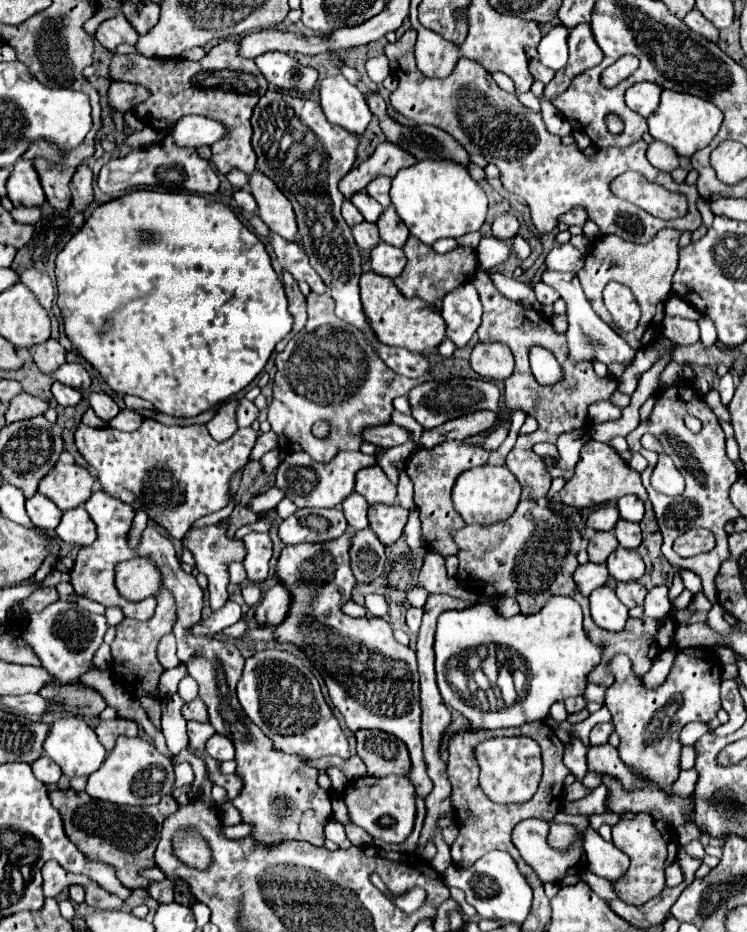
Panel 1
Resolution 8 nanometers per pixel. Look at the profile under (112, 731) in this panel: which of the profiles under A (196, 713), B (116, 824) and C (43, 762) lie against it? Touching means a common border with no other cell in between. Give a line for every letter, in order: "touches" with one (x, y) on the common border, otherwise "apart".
A: apart
B: apart
C: apart

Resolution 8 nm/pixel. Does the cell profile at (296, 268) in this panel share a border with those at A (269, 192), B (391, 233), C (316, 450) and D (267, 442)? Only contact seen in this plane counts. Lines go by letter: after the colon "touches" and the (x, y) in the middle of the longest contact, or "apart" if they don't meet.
A: touches (284, 237)
B: apart
C: touches (318, 293)
D: apart

